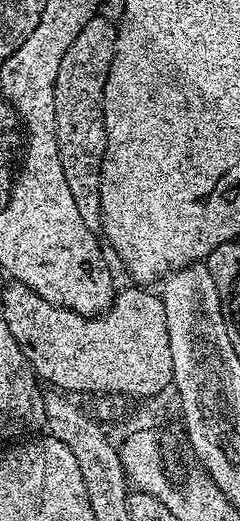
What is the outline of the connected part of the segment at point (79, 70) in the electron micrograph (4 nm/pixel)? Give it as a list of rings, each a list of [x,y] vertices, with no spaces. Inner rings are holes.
[[[104,16],[87,20],[83,32],[79,32],[79,36],[75,36],[75,44],[71,44],[71,48],[67,48],[67,52],[63,52],[63,60],[59,63],[59,76],[55,76],[55,136],[59,144],[59,160],[63,164],[63,176],[67,176],[67,188],[71,188],[71,197],[75,199],[75,208],[79,208],[79,216],[83,216],[83,224],[87,224],[87,228],[91,228],[95,232],[102,229],[101,165],[103,164],[103,156],[105,155],[105,85],[107,84],[107,76],[111,68],[111,60],[115,56],[116,39],[117,28],[112,21],[109,23]]]

